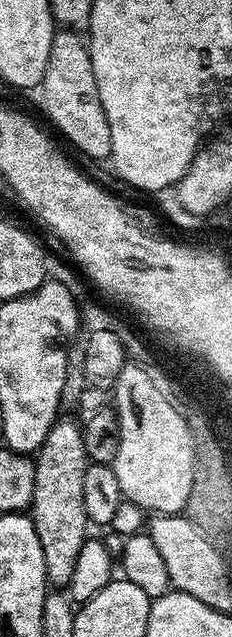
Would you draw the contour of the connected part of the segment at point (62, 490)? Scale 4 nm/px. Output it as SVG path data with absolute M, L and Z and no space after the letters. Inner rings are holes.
M57 419L33 463L35 486L30 507L30 517L42 545L47 580L56 588L67 587L84 539L88 536L86 528L89 529L90 523L83 503L83 477L87 465L83 429L78 422Z

